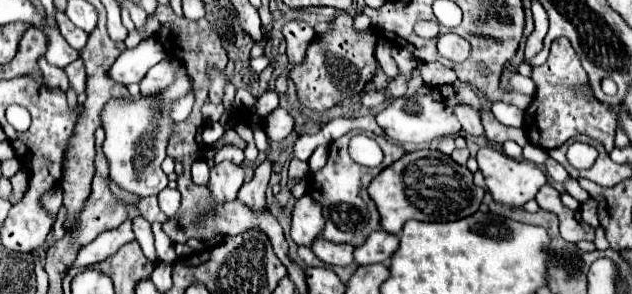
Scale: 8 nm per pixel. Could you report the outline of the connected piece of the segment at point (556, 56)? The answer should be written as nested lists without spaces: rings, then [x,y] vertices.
[[[558,37],[552,41],[548,61],[540,67],[532,67],[532,81],[536,83],[536,93],[530,107],[526,109],[526,117],[522,125],[532,145],[550,151],[564,145],[574,135],[584,133],[584,135],[600,139],[604,143],[606,153],[614,149],[614,133],[616,133],[614,115],[610,107],[578,91],[588,85],[588,75],[582,69],[582,63],[568,39]]]

